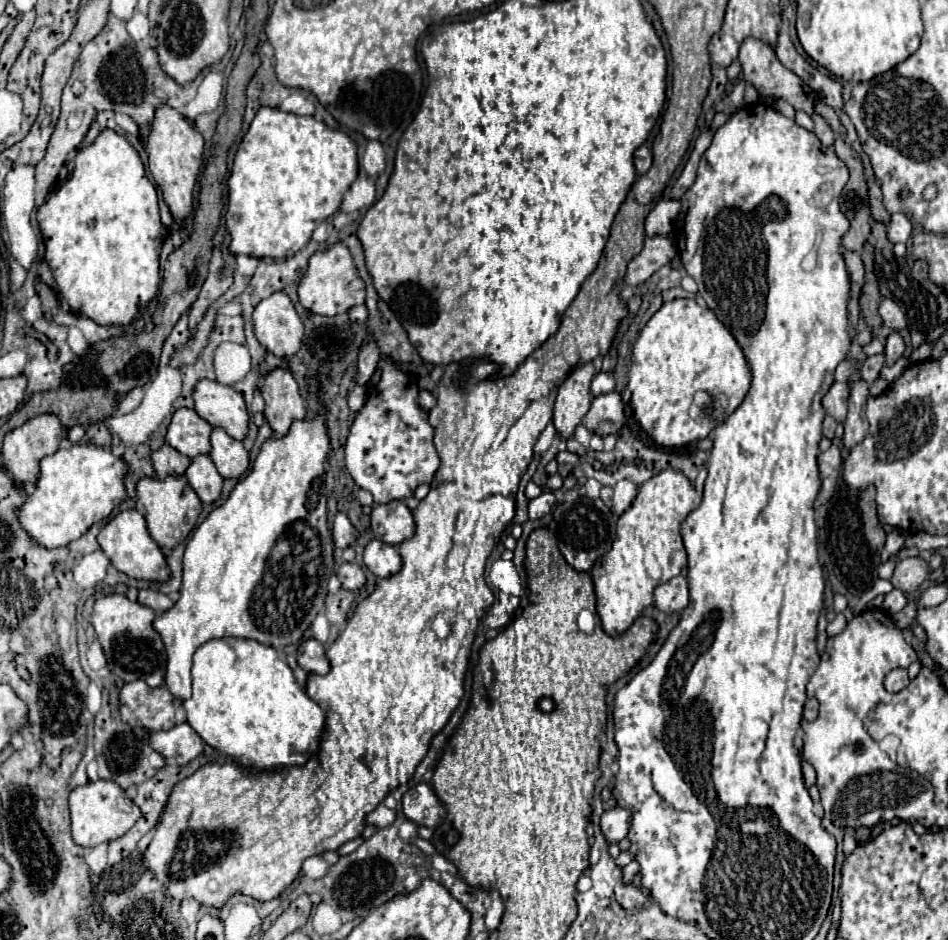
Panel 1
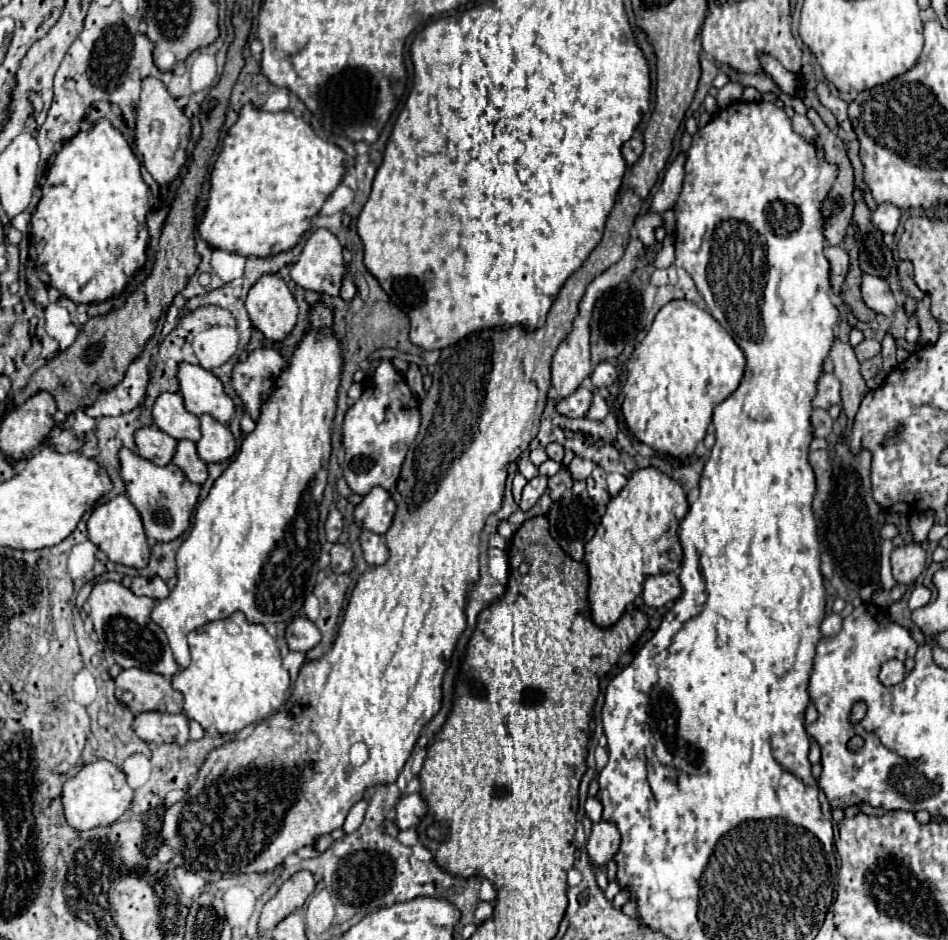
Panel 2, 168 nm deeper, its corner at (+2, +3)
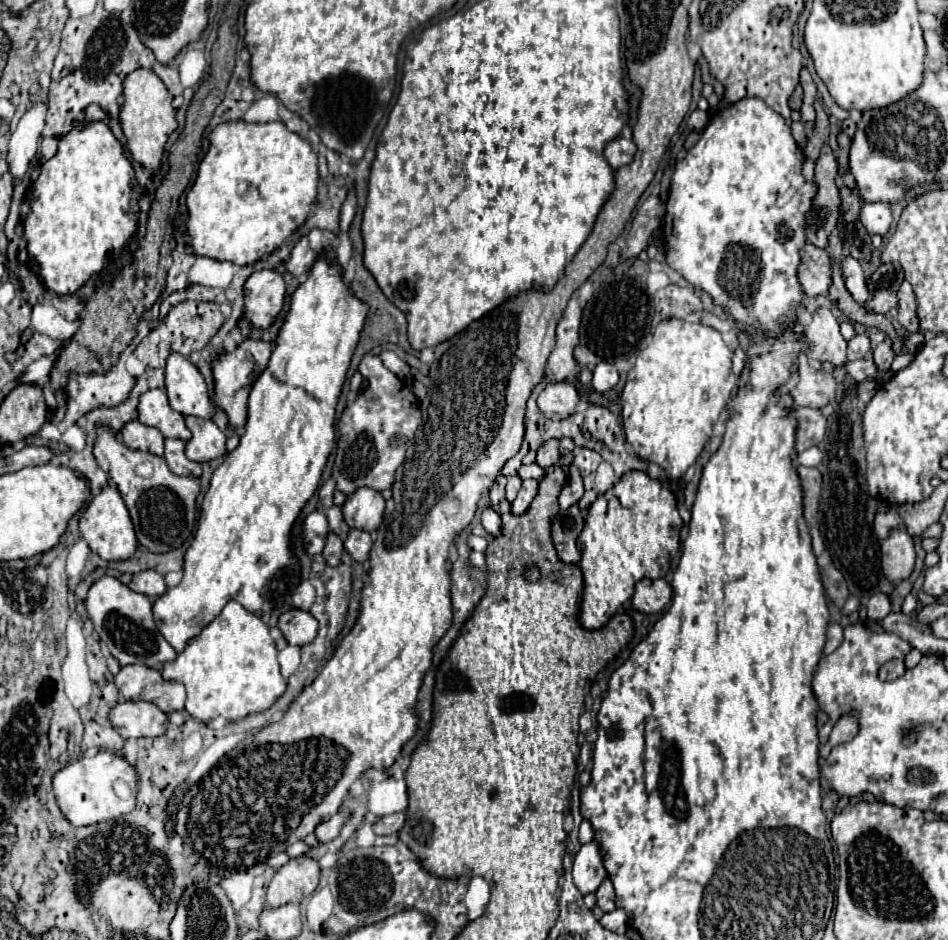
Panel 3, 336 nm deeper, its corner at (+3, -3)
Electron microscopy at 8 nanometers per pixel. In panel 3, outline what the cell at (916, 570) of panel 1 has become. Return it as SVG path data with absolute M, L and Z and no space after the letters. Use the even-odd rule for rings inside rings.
M893 528L881 542L881 570L891 582L909 578L915 566L915 546L903 528Z

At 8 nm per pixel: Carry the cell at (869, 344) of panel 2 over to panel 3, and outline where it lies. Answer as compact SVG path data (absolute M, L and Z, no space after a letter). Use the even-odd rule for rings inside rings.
M865 332L855 334L855 336L847 342L847 358L849 358L849 360L865 358L869 352L871 352L871 346L869 346L869 336L867 336Z

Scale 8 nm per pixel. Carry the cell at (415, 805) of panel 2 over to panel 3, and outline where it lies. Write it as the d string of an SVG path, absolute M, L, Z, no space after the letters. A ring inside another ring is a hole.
M397 812L379 818L371 828L375 834L397 834L403 824L405 824L405 812Z

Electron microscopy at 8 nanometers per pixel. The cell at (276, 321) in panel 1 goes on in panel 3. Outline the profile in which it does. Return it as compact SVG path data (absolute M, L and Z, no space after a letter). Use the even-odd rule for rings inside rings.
M257 270L247 278L243 294L245 318L257 328L269 328L283 308L283 276L277 270Z

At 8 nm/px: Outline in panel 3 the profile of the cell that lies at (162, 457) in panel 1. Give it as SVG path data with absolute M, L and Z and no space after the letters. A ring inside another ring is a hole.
M131 420L123 426L121 436L125 446L129 446L131 450L143 450L157 456L163 454L163 434L153 426L145 426L139 420Z

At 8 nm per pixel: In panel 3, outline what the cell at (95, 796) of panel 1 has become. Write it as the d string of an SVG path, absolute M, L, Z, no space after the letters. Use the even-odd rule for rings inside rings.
M99 750L95 756L81 756L79 760L67 762L53 776L55 800L73 826L91 826L129 814L135 808L137 790L137 770L121 754L111 750Z

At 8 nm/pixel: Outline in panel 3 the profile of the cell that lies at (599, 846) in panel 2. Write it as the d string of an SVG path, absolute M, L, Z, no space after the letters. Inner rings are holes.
M597 842L583 844L573 858L573 882L581 894L595 892L607 878L601 866L601 854L597 854Z

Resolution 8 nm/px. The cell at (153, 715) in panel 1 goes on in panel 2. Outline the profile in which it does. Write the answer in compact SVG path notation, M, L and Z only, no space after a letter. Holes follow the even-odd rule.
M140 668L122 670L120 676L116 678L116 696L118 696L118 694L124 694L124 692L134 694L132 702L126 704L132 714L142 714L142 712L178 714L178 712L182 712L182 694L176 692L164 676L158 676L158 674L154 674L154 672L142 672Z

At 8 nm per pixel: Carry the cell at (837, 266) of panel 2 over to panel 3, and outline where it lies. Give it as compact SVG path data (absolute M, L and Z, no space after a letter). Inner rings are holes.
M809 242L801 248L801 264L797 268L797 278L807 296L823 296L829 290L831 262L829 252L817 248Z

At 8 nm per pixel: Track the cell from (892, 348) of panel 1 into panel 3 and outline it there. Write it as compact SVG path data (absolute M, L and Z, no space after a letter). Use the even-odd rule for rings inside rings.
M881 342L877 344L877 348L873 350L873 360L875 360L875 366L881 370L881 372L887 372L891 368L891 362L893 362L895 354L891 350L891 342Z

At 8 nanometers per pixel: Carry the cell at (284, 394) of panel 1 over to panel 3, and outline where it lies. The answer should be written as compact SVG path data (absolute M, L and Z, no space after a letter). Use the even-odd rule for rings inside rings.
M245 338L233 352L221 352L213 360L213 380L215 380L215 390L213 390L213 400L215 404L225 410L229 424L233 428L243 428L245 418L247 418L247 396L249 396L249 386L253 384L253 378L267 366L271 354L271 344L263 340L253 340Z

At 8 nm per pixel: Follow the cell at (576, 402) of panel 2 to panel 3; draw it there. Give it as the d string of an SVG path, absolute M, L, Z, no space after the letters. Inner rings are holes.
M549 382L537 396L539 410L551 420L561 420L573 414L577 402L579 394L571 382Z

